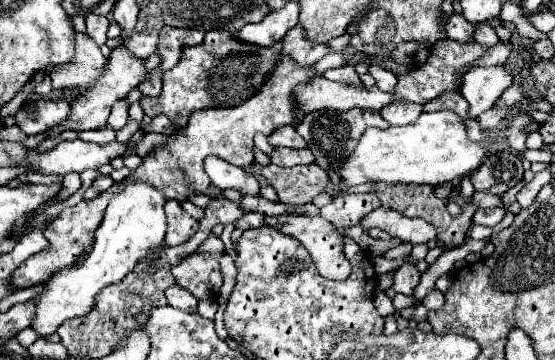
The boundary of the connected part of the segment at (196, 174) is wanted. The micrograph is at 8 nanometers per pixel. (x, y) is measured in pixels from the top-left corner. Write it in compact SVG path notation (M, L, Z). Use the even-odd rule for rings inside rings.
M283 56L279 60L279 66L275 66L271 70L265 84L259 88L259 92L255 96L251 96L247 102L243 102L239 106L231 106L231 108L195 110L189 116L187 126L173 132L165 144L153 148L143 158L141 166L137 170L133 170L125 182L147 182L147 184L155 186L157 190L161 190L165 194L165 198L175 198L179 202L185 202L187 200L185 182L189 182L189 190L193 190L193 192L205 190L209 186L209 178L203 170L203 160L207 156L219 156L235 166L247 168L249 164L253 164L253 136L257 132L263 132L265 136L269 136L275 128L293 124L297 118L301 118L301 116L297 116L297 112L291 104L291 90L297 84L309 82L311 78L315 78L315 72L311 68L301 68L291 58Z

